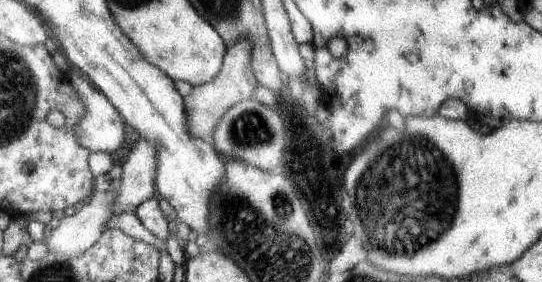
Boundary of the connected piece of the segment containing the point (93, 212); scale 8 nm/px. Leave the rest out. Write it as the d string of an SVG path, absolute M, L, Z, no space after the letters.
M94 191L86 204L75 215L60 220L55 230L47 230L46 241L50 254L71 258L82 255L92 247L106 229L113 215L117 193Z

